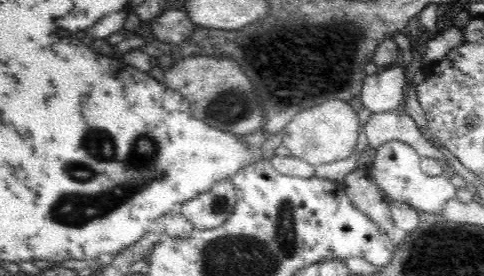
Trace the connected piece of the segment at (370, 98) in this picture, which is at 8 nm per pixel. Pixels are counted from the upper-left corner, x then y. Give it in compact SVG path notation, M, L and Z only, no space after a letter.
M405 67L381 68L374 75L365 77L361 88L361 102L372 113L394 112L402 108L405 101L407 78Z

